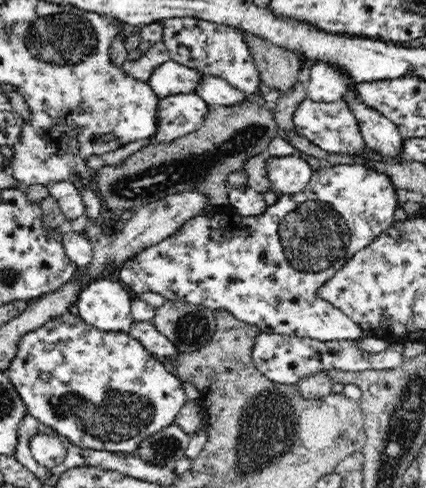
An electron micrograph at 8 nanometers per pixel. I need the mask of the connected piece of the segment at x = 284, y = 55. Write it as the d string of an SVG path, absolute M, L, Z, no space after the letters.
M243 32L253 63L266 89L288 92L296 81L303 62L295 52L286 51L282 47L269 43L256 35Z

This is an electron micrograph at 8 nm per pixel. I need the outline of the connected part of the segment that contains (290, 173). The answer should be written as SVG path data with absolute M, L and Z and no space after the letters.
M271 156L265 162L272 191L294 195L303 192L314 174L308 161L300 156Z

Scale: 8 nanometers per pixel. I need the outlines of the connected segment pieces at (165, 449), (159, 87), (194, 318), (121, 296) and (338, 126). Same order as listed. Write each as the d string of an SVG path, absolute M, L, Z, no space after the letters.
M172 423L162 431L155 432L151 437L144 439L133 456L152 464L171 466L184 457L190 436L179 425Z
M170 59L152 71L147 83L156 96L164 98L198 91L199 84L203 82L203 76L202 72Z
M167 300L157 308L152 324L164 336L174 343L181 352L192 352L202 348L215 333L215 312L204 306L182 303L181 301Z
M115 278L94 279L78 291L76 306L82 321L106 332L127 331L135 322L131 316L132 293Z
M306 98L296 108L293 121L296 132L302 138L306 138L318 148L326 150L328 154L354 155L360 154L367 148L360 132L360 125L350 111L348 103L344 102L344 98L327 103L317 103Z

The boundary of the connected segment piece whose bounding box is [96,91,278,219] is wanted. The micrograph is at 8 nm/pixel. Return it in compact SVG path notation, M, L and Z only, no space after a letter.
M262 91L246 94L246 98L234 106L210 107L198 130L176 140L151 142L118 165L106 164L96 172L96 186L102 202L116 213L120 208L144 207L170 194L198 190L209 198L209 206L201 214L217 219L225 206L229 206L228 176L241 170L250 157L266 153L270 141L278 137L273 111L258 103L261 94Z

